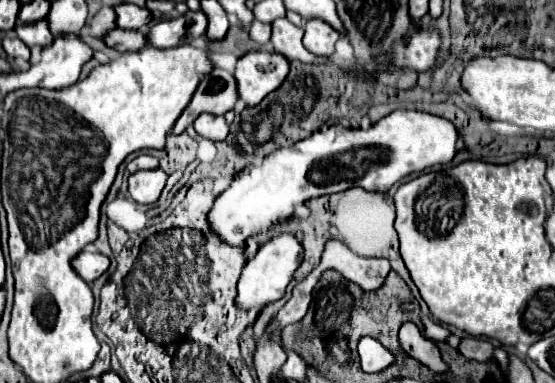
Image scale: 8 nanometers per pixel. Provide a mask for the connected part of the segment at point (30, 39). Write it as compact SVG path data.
M46 19L42 21L36 21L36 23L28 23L28 25L16 25L16 35L28 45L28 47L48 47L52 45L54 37L48 29L48 23Z

